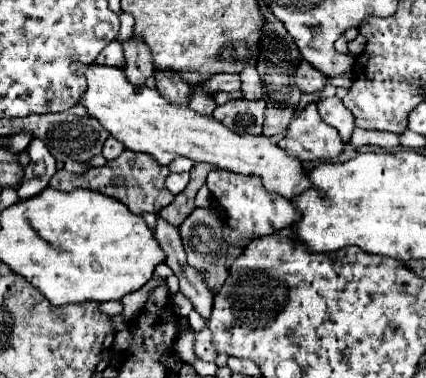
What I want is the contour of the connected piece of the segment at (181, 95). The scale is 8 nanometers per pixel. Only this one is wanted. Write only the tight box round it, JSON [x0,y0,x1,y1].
[154,69,190,105]

